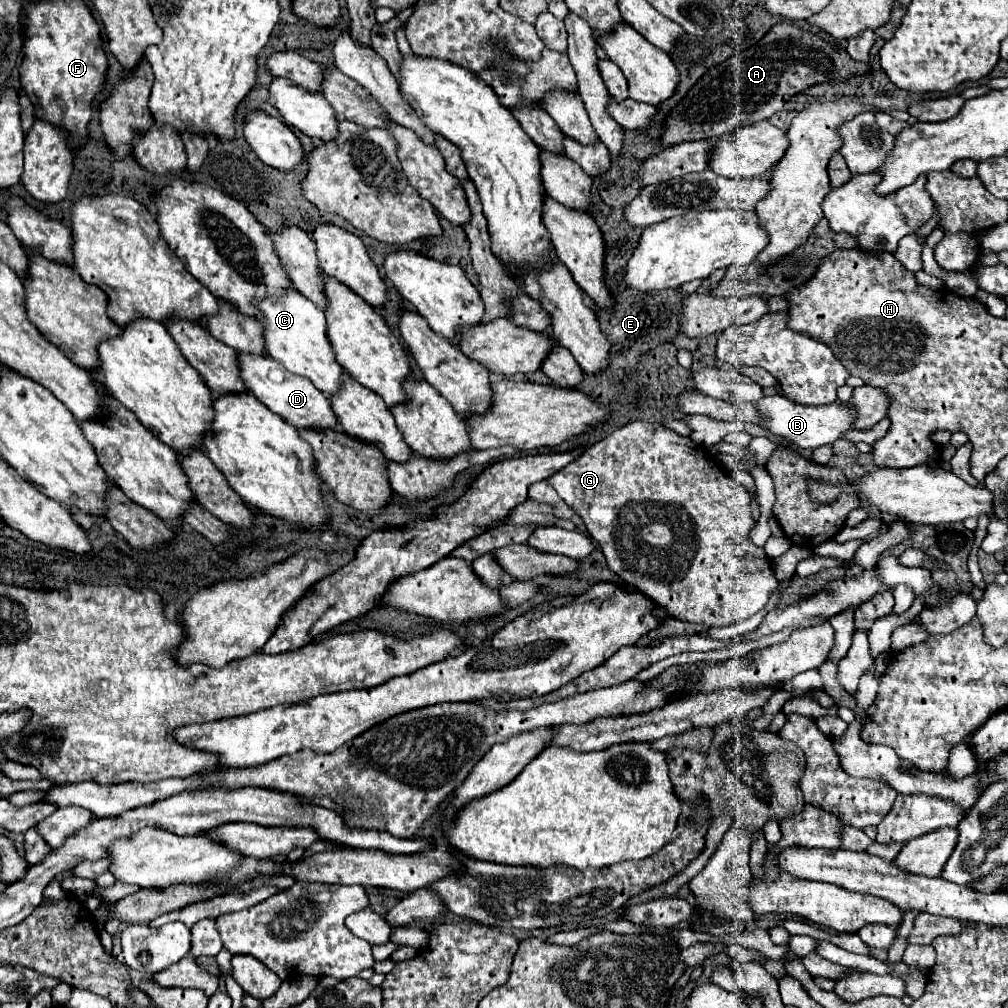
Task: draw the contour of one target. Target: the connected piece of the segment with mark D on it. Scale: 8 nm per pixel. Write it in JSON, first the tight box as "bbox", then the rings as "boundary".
{"bbox":[237,353,337,429],"boundary":[[[239,353],[237,357],[239,357],[239,371],[241,371],[239,375],[245,387],[273,413],[285,417],[287,423],[291,423],[297,429],[299,427],[325,427],[325,429],[337,427],[337,419],[329,399],[309,379],[303,379],[301,375],[293,375],[291,371],[285,369],[285,365],[271,359],[269,355]]]}

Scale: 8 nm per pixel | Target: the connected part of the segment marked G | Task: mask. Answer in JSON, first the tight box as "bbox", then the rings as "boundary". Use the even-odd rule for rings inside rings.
{"bbox":[547,421,779,627],"boundary":[[[633,421],[619,427],[589,447],[579,459],[553,473],[547,483],[581,515],[589,535],[601,545],[609,569],[627,585],[657,599],[657,603],[677,619],[711,627],[731,625],[761,611],[779,587],[765,551],[749,541],[749,531],[755,525],[749,511],[749,491],[727,475],[715,459],[709,459],[701,445],[663,429],[659,423]],[[607,501],[613,511],[611,521],[589,515],[591,507],[605,505]]]}

